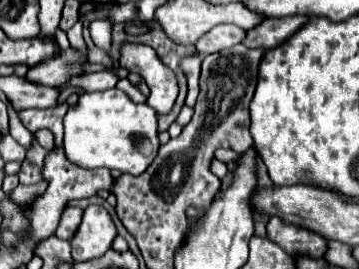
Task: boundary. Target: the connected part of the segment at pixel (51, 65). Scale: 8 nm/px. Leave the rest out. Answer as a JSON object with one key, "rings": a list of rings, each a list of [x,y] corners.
{"rings":[[[63,29],[55,31],[55,41],[59,43],[61,53],[51,57],[45,63],[31,67],[29,73],[27,73],[29,81],[43,83],[43,85],[49,85],[49,87],[57,87],[57,85],[63,85],[65,81],[69,81],[69,77],[81,73],[79,63],[83,63],[85,59],[69,47],[69,41],[67,41],[67,35],[65,35]]]}

